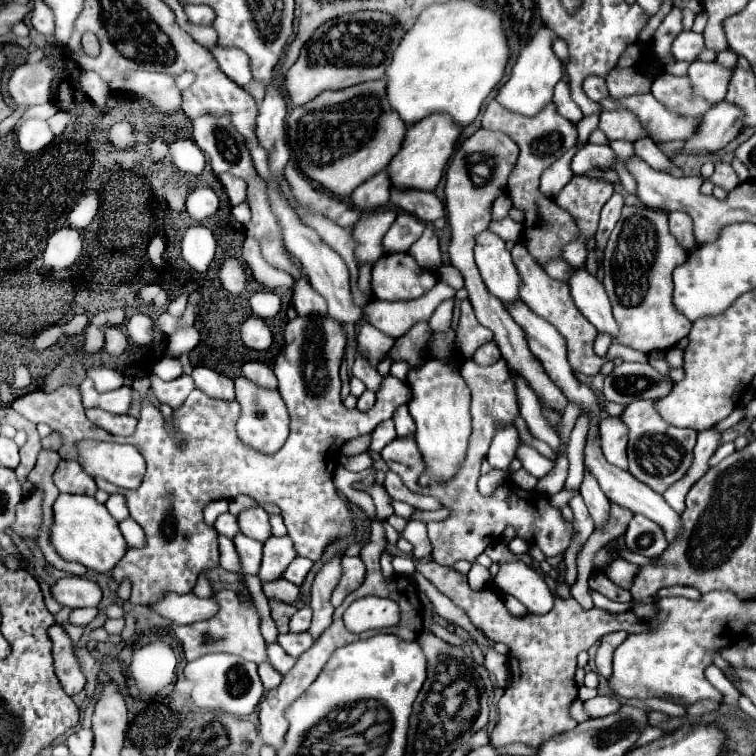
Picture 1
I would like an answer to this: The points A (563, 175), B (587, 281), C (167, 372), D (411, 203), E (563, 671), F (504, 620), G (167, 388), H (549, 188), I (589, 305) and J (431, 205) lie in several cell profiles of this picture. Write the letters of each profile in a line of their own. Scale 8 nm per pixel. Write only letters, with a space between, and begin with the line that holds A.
A H
B I
C
D J
E F
G

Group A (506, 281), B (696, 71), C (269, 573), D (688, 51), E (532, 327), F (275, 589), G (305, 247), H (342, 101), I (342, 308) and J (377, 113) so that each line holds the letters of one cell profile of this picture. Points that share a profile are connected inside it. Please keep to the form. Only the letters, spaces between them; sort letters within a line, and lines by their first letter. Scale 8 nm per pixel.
A
B
C
D
E
F
G I
H J

